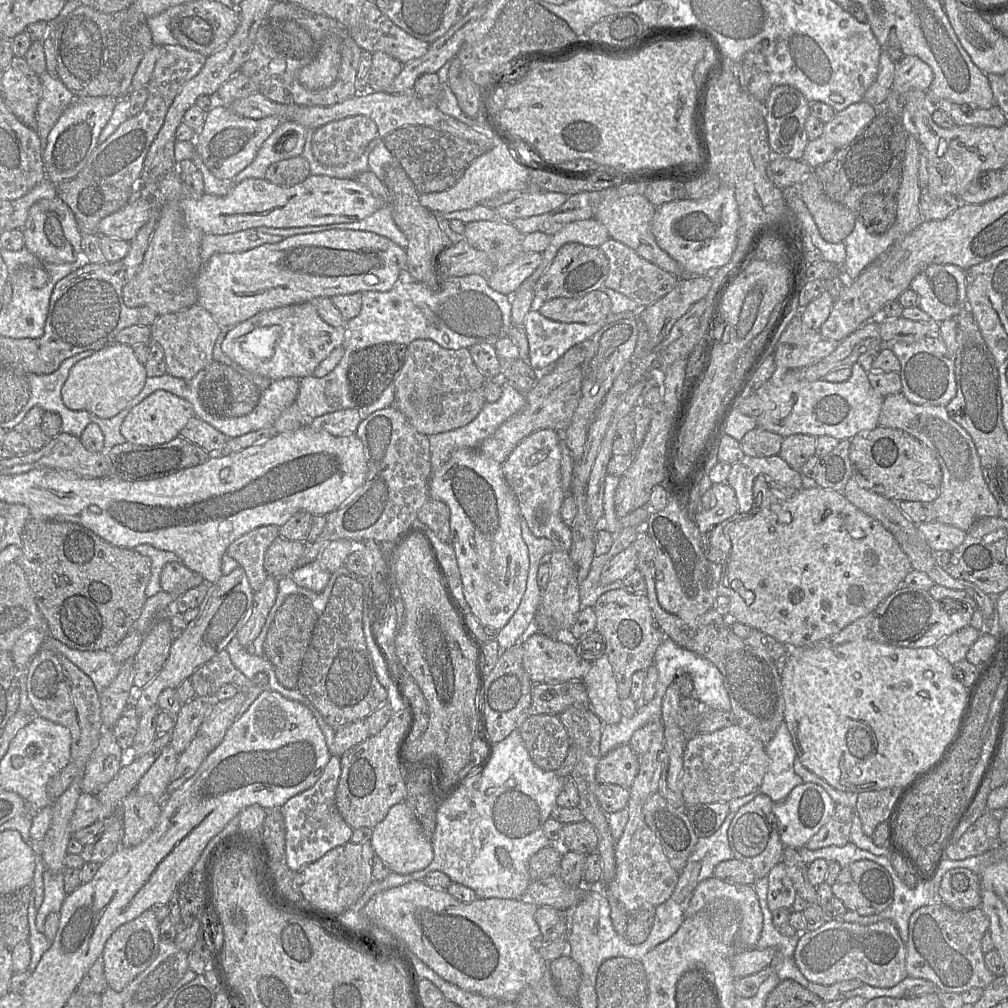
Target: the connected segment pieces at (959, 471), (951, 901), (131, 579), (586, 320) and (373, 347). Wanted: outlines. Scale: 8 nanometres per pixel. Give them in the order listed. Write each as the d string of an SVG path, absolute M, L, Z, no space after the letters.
M901 392L891 394L884 399L878 424L886 428L900 429L910 434L935 454L942 470L940 493L932 502L936 510L935 521L957 527L967 532L979 519L999 516L999 505L985 480L975 444L968 432L951 418L945 406L916 405L911 403Z
M967 868L948 870L939 886L942 903L956 911L968 911L980 907L981 881L979 876Z
M29 517L21 534L22 553L15 561L23 570L28 584L34 595L36 605L46 622L47 634L72 649L83 651L113 650L131 631L134 623L139 618L147 596L145 590L151 577L151 560L134 549L116 547L93 531L84 526L67 521L37 519Z
M594 290L581 298L554 298L544 302L539 313L562 323L594 324L611 314L611 301L602 290Z
M408 269L394 287L386 292L362 292L362 307L358 316L346 324L347 338L345 353L338 365L326 376L316 378L307 376L299 380L299 390L294 401L305 413L306 420L343 409L357 409L374 403L391 386L400 373L405 360L406 347L417 339L432 340L443 348L457 350L470 348L479 343L494 345L498 340L509 336L511 320L511 301L508 296L494 291L485 276L471 274L462 277L441 276L439 290L433 291L411 279Z

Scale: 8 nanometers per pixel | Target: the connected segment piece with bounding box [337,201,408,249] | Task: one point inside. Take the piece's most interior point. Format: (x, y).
(381, 222)

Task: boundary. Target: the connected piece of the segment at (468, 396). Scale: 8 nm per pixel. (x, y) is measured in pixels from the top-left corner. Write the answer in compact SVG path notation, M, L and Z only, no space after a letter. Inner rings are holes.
M484 386L463 393L432 392L431 388L417 388L407 397L407 400L397 400L395 397L393 406L407 418L419 433L431 436L467 425L481 412L485 403Z

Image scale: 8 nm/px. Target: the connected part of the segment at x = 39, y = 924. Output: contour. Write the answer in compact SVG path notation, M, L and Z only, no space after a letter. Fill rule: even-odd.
M45 869L43 872L43 901L37 910L35 925L43 933L46 917L49 913L59 913L66 897L62 872Z

